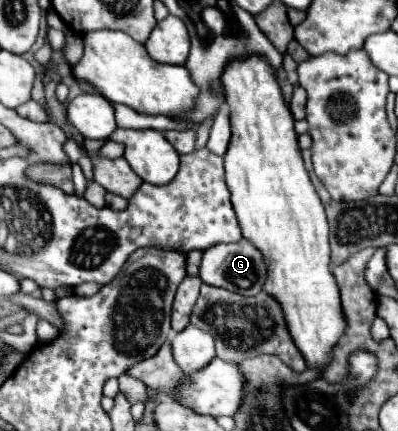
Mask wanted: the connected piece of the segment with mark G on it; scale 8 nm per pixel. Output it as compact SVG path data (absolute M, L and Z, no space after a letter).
M239 241L239 243L229 243L229 245L215 245L203 253L201 267L199 267L199 277L203 283L221 287L233 293L239 293L243 297L253 297L261 291L263 281L265 281L265 265L261 259L261 253L249 243L249 241Z

